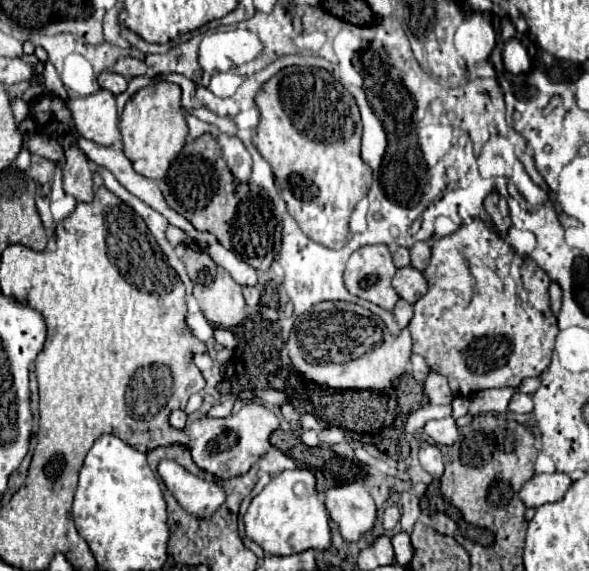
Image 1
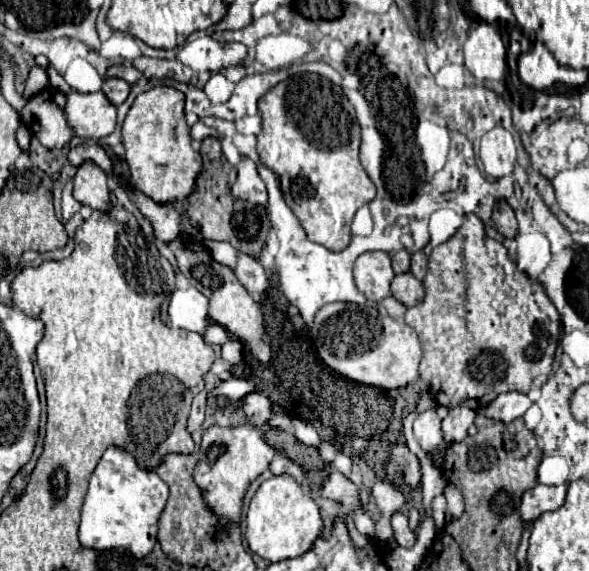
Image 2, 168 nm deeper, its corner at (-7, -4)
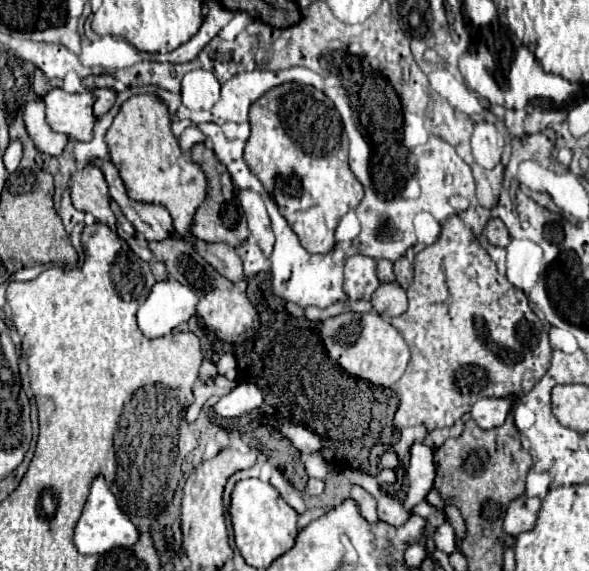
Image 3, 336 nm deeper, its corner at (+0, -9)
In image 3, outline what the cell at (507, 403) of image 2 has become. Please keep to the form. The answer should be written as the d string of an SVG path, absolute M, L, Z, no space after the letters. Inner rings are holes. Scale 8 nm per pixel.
M481 398L477 404L473 404L471 418L485 430L497 428L505 422L507 412L515 406L517 402L509 402L507 398Z

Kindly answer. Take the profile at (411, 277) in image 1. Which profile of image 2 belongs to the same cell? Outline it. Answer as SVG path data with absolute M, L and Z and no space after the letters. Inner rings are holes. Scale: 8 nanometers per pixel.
M402 273L392 279L392 295L406 307L414 307L424 299L424 285L412 273Z

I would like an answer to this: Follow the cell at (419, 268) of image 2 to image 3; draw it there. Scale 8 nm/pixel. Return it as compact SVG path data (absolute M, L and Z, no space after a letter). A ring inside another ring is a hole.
M399 258L393 264L393 272L395 272L395 282L401 288L409 288L409 284L413 282L413 266L411 266L411 262L407 258Z

